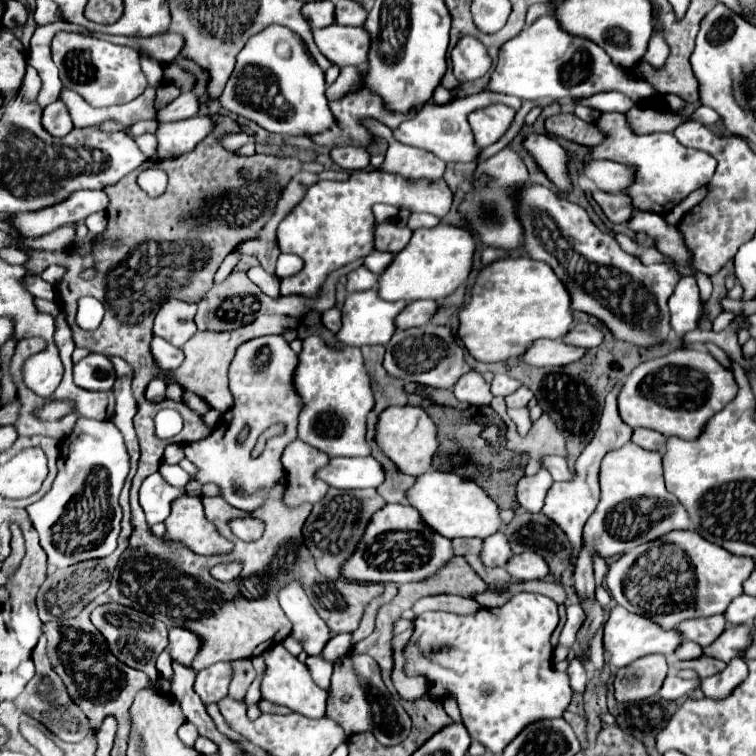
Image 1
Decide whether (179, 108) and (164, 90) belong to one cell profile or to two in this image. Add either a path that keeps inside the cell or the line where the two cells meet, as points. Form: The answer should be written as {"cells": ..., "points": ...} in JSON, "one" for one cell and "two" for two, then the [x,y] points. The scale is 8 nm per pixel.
{"cells":"two","points":[[157,111],[162,109],[162,107],[168,105],[168,103],[174,101],[174,99],[177,99],[182,93]]}

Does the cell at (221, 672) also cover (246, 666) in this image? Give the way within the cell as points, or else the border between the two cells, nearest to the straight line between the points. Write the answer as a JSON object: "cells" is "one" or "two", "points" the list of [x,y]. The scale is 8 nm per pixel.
{"cells":"two","points":[[228,696],[229,687],[230,683],[232,682],[234,672],[234,666],[232,663]]}

